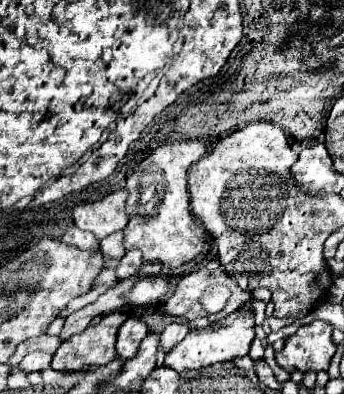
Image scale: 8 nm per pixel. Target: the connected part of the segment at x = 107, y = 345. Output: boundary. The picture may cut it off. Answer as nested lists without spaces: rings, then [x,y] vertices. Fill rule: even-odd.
[[[124,311],[104,315],[98,325],[88,327],[86,331],[72,335],[70,339],[64,339],[52,357],[52,369],[76,373],[92,365],[110,363],[116,357],[114,343],[118,327],[126,321],[126,317],[128,313]]]

